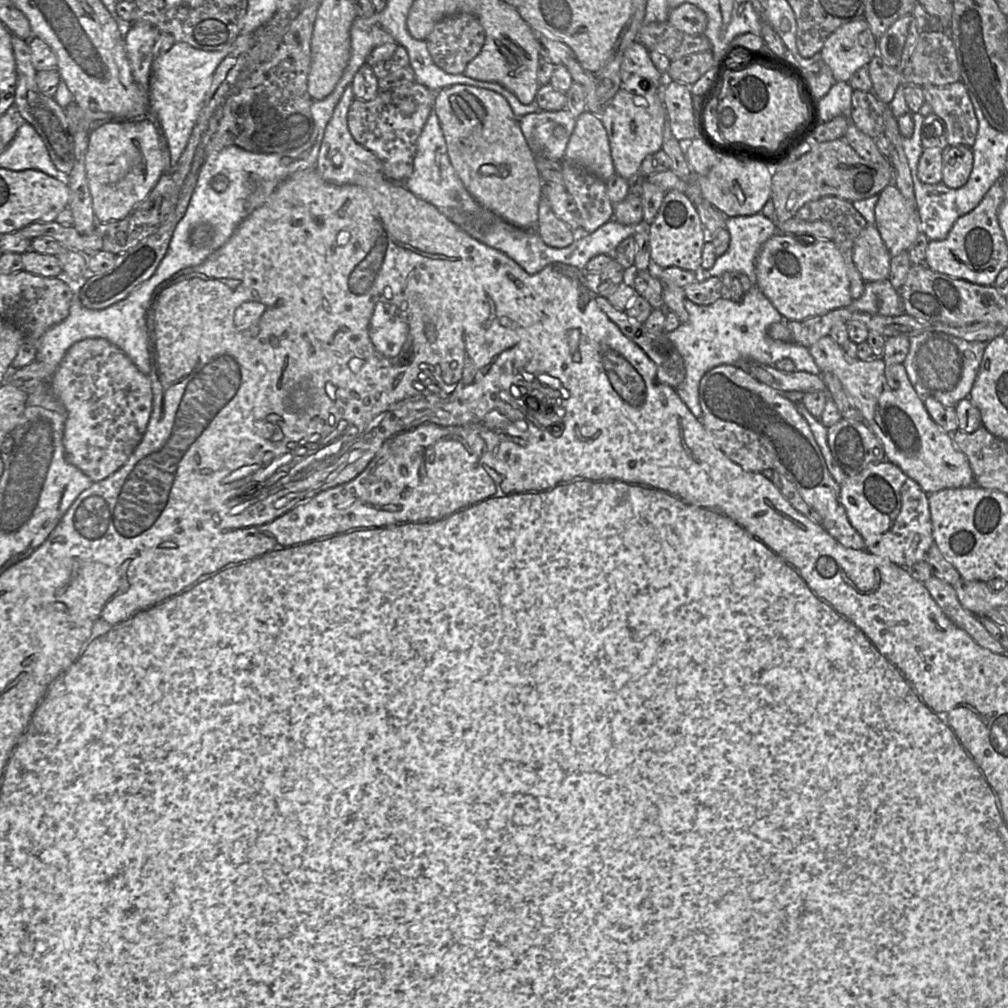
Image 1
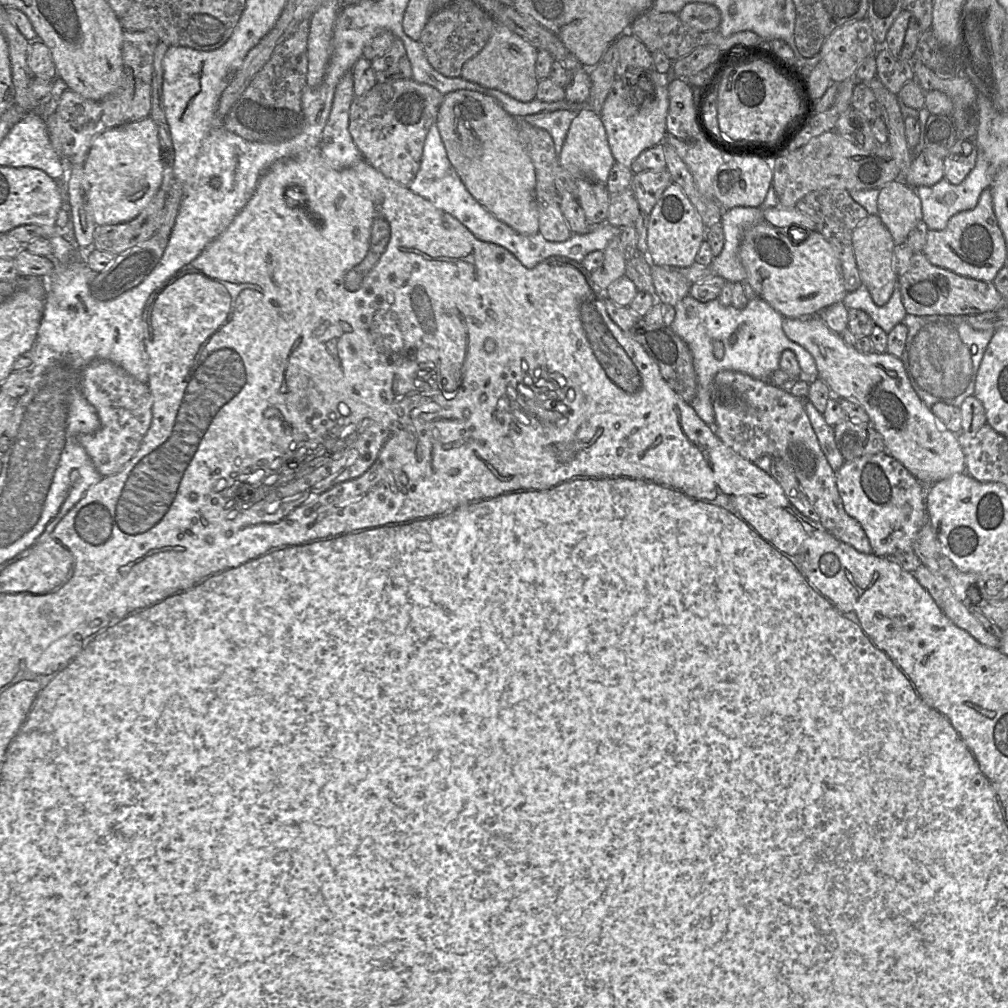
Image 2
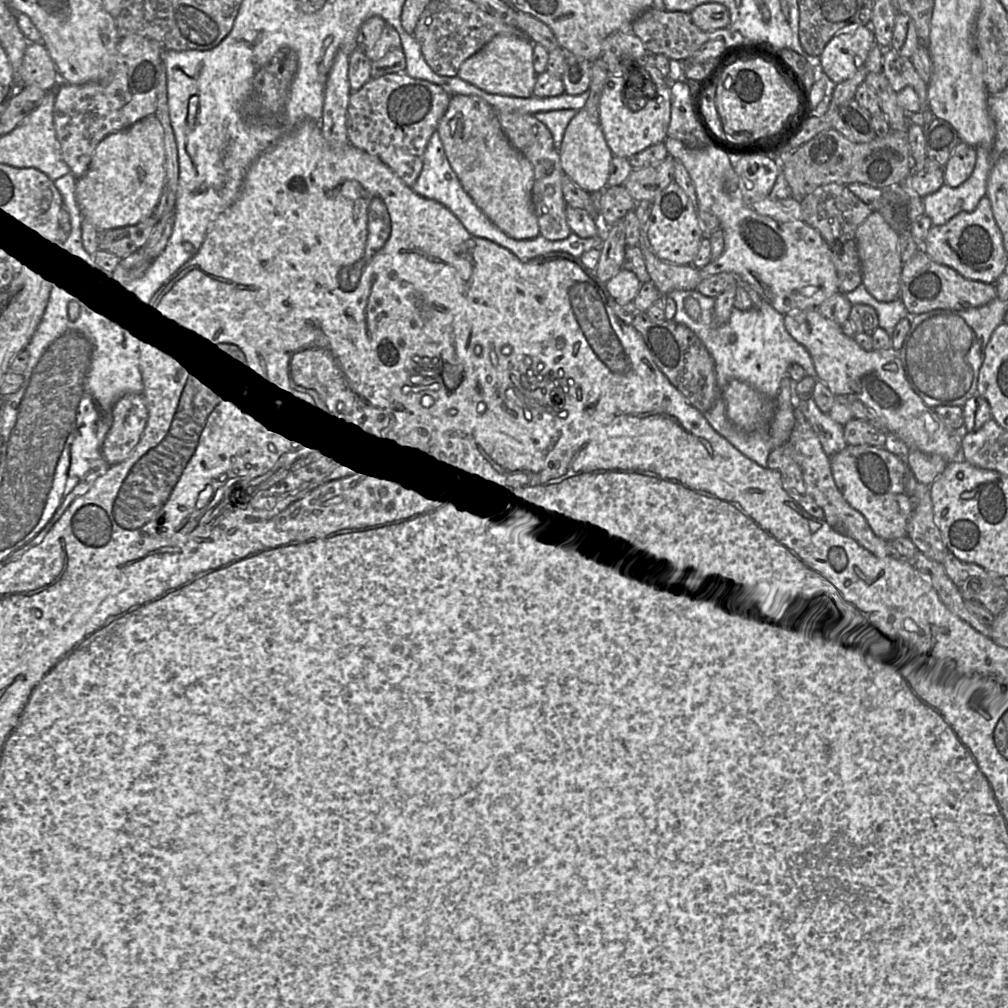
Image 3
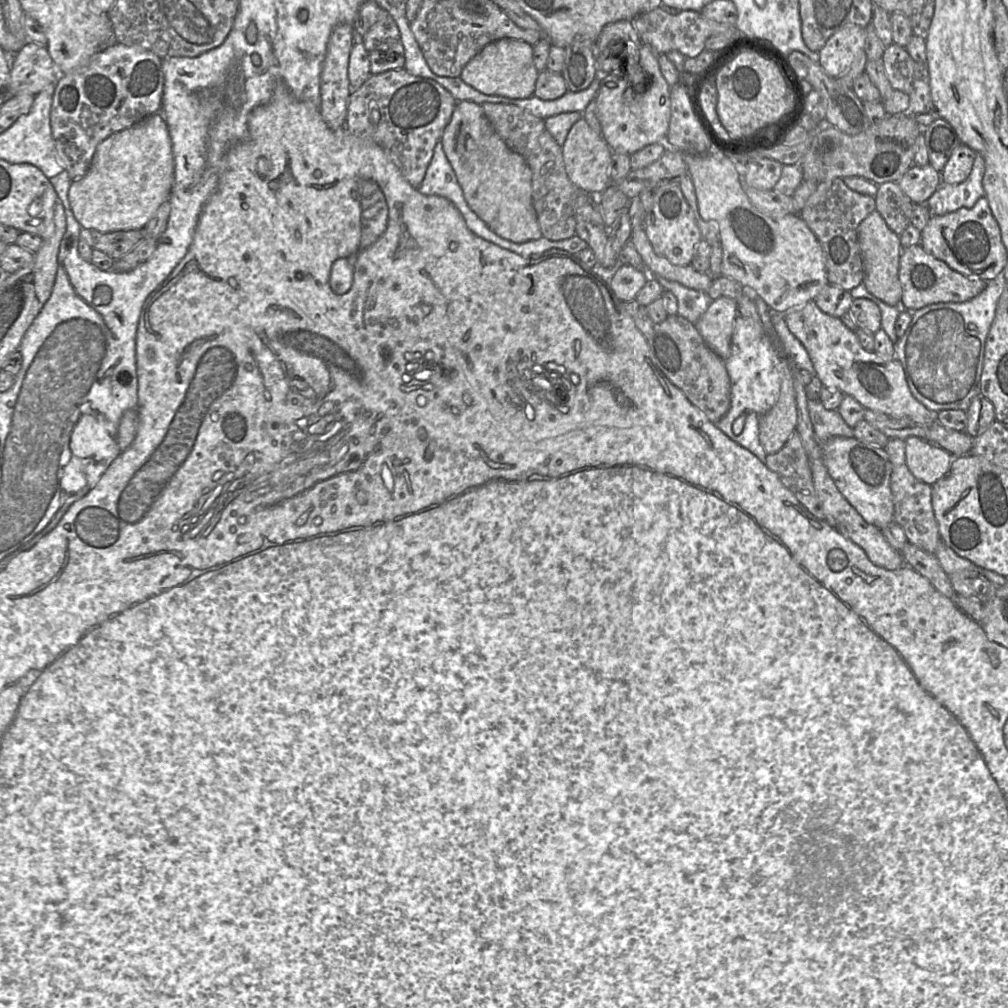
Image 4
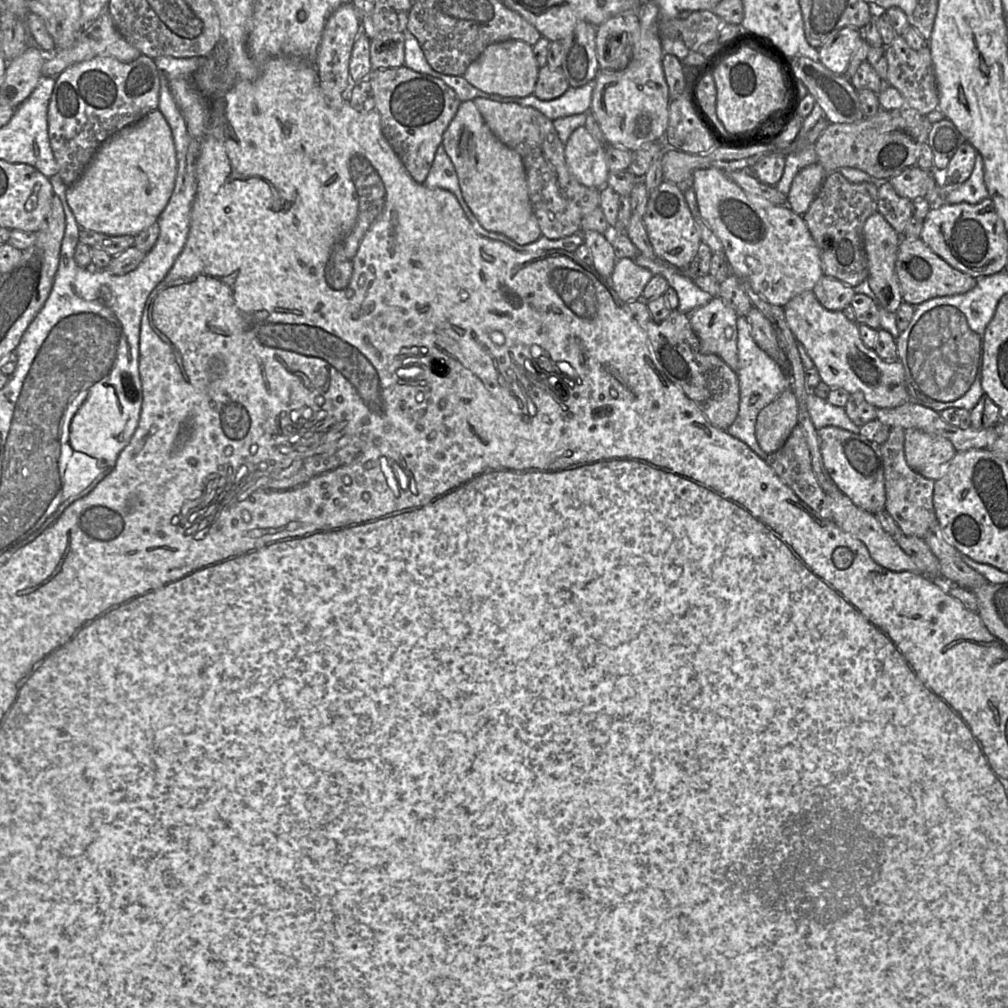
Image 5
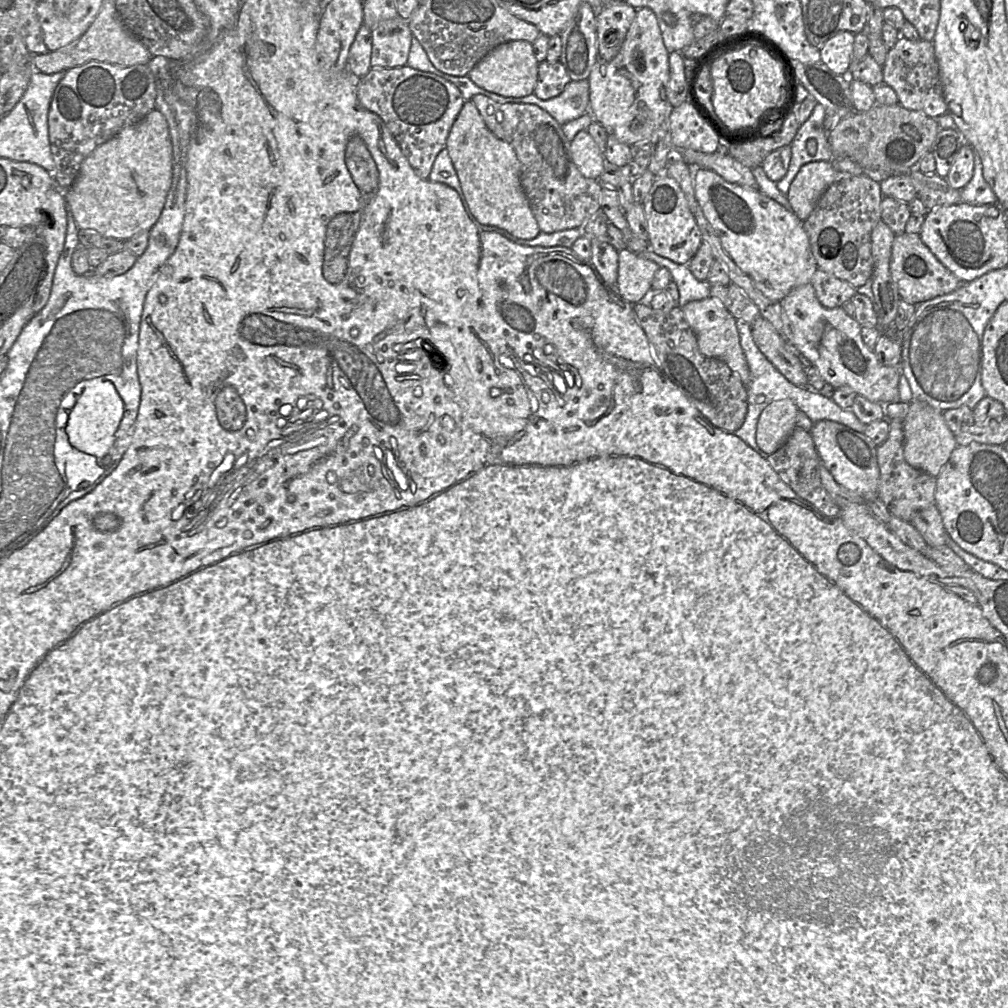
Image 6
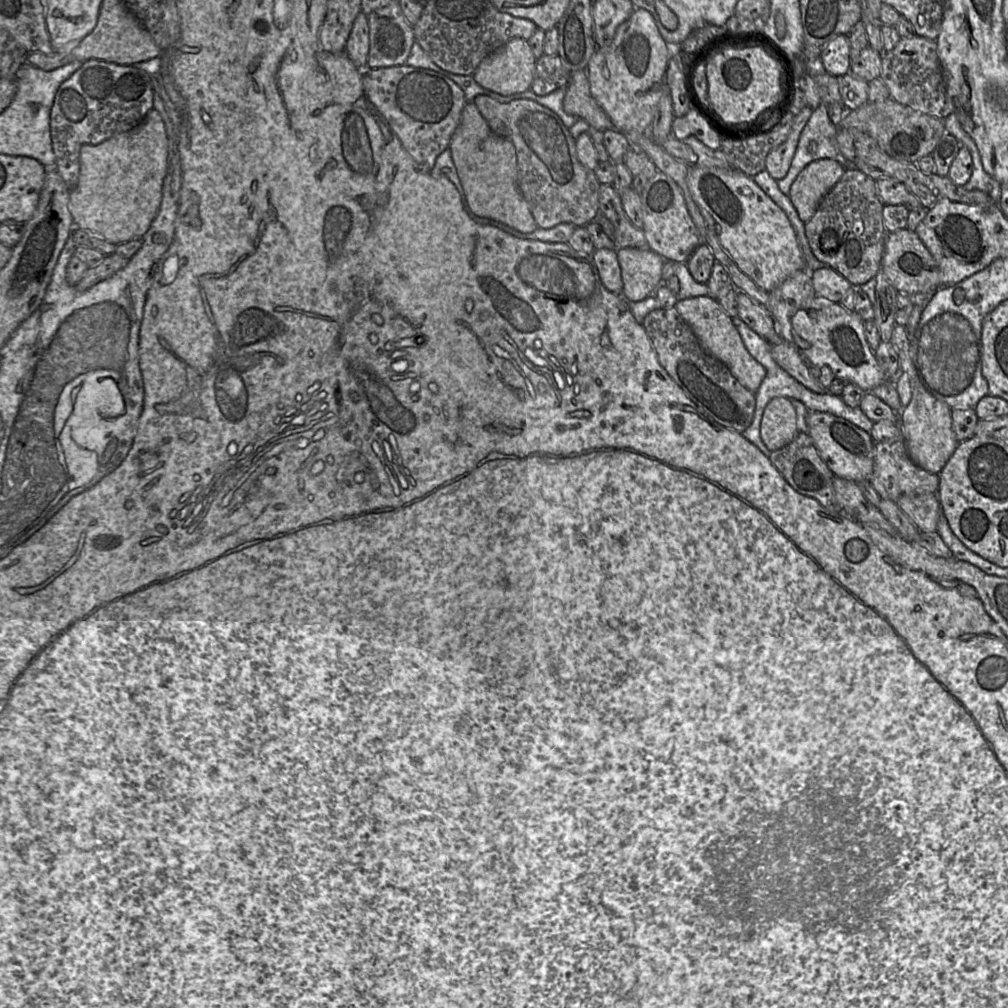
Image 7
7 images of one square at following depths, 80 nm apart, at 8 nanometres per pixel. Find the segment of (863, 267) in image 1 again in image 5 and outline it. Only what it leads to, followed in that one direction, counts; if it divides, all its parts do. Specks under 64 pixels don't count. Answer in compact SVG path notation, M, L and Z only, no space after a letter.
M877 211L868 217L863 227L865 250L868 258L869 274L867 281L881 305L889 312L896 313L903 301L901 289L895 270L899 235L885 218Z

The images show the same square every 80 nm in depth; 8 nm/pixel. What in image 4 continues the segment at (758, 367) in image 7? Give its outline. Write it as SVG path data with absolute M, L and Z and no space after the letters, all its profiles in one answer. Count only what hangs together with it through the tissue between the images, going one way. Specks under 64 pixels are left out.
M720 297L712 301L694 324L707 346L722 360L729 358L731 354L731 340L737 315L737 301Z

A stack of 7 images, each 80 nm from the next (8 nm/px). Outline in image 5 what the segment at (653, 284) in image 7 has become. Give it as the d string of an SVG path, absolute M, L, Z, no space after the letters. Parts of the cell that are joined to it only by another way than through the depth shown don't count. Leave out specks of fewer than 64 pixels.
M622 258L616 261L609 285L617 299L626 304L642 300L643 290L653 276L650 270L637 265L633 259Z

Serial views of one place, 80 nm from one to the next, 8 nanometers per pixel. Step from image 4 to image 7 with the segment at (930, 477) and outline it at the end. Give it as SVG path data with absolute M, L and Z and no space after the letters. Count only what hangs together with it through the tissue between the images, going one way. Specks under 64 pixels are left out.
M914 365L913 371L913 373L907 373L911 383L912 397L901 413L900 433L903 435L906 450L912 462L925 471L938 475L958 445L952 429L952 409L923 387L917 379Z

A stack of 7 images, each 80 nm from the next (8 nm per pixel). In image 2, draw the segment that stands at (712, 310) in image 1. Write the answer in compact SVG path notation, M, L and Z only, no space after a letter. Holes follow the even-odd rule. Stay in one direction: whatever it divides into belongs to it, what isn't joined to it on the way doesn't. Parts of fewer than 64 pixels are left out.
M687 295L674 308L675 319L670 328L688 344L693 355L698 380L697 395L689 404L699 418L713 429L715 416L711 394L714 378L720 371L741 372L753 378L767 381L776 370L780 369L779 362L782 352L790 350L798 360L801 369L800 378L818 378L818 369L813 356L786 336L782 328L784 317L758 296L749 300L744 309L737 309L733 305L722 305L718 299L700 302ZM688 307L694 308L694 317L687 315ZM716 341L721 342L724 347L721 359L714 355L713 345Z

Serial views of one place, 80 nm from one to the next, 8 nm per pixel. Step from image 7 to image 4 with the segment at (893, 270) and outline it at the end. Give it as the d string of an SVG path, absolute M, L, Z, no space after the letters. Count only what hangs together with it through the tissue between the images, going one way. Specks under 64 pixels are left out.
M921 244L902 249L899 263L899 282L902 287L901 306L913 312L927 305L940 302L962 303L979 295L987 282L965 276L951 269L944 261L926 252Z

